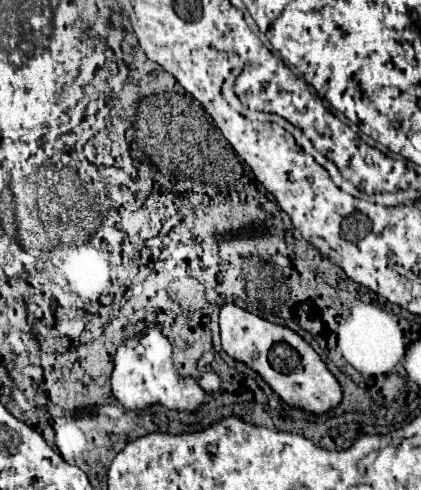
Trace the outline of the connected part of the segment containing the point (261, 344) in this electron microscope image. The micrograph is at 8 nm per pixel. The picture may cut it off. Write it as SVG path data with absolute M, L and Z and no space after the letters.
M230 302L220 308L220 332L224 352L256 370L264 382L290 406L322 414L340 404L342 388L338 380L328 370L320 354L298 332L264 320Z

